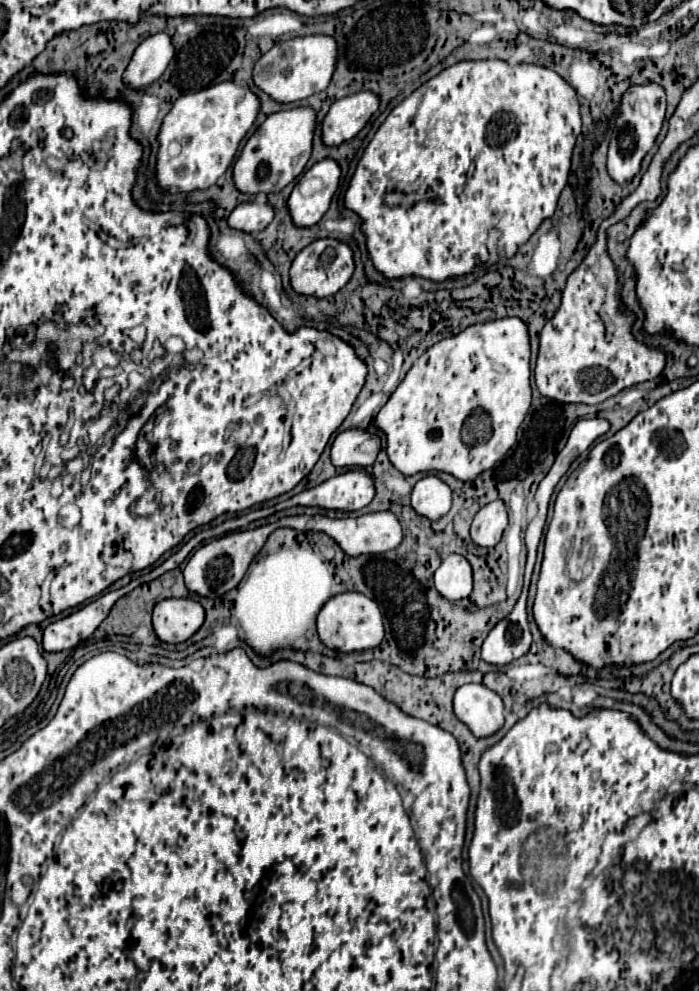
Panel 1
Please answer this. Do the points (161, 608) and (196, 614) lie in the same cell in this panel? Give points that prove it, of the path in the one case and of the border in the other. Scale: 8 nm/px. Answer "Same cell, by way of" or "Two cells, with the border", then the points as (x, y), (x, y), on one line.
Same cell, by way of (178, 617)

